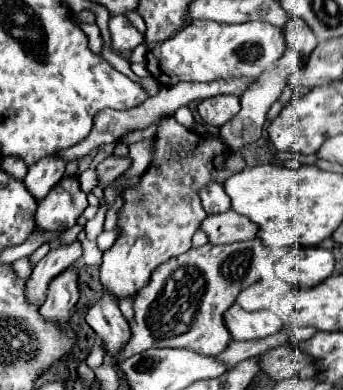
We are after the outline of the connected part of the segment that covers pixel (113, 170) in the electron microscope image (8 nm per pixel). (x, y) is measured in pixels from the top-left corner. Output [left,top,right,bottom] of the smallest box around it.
[91,156,131,203]

